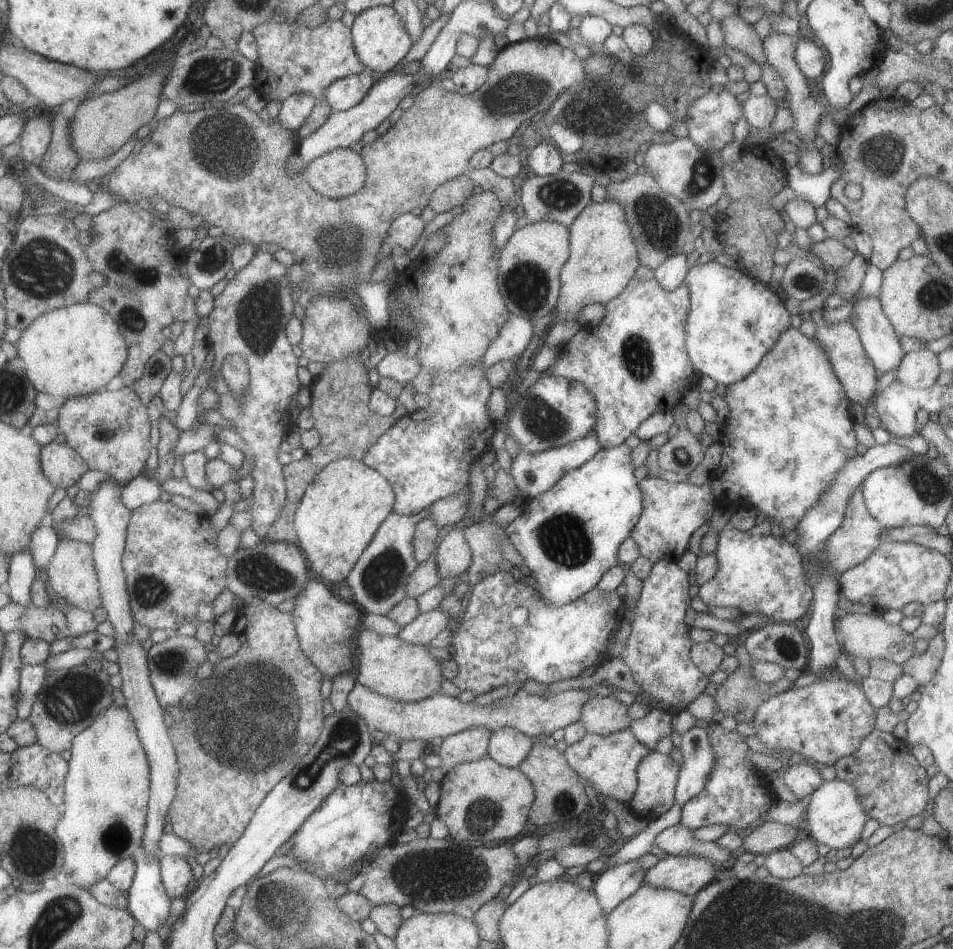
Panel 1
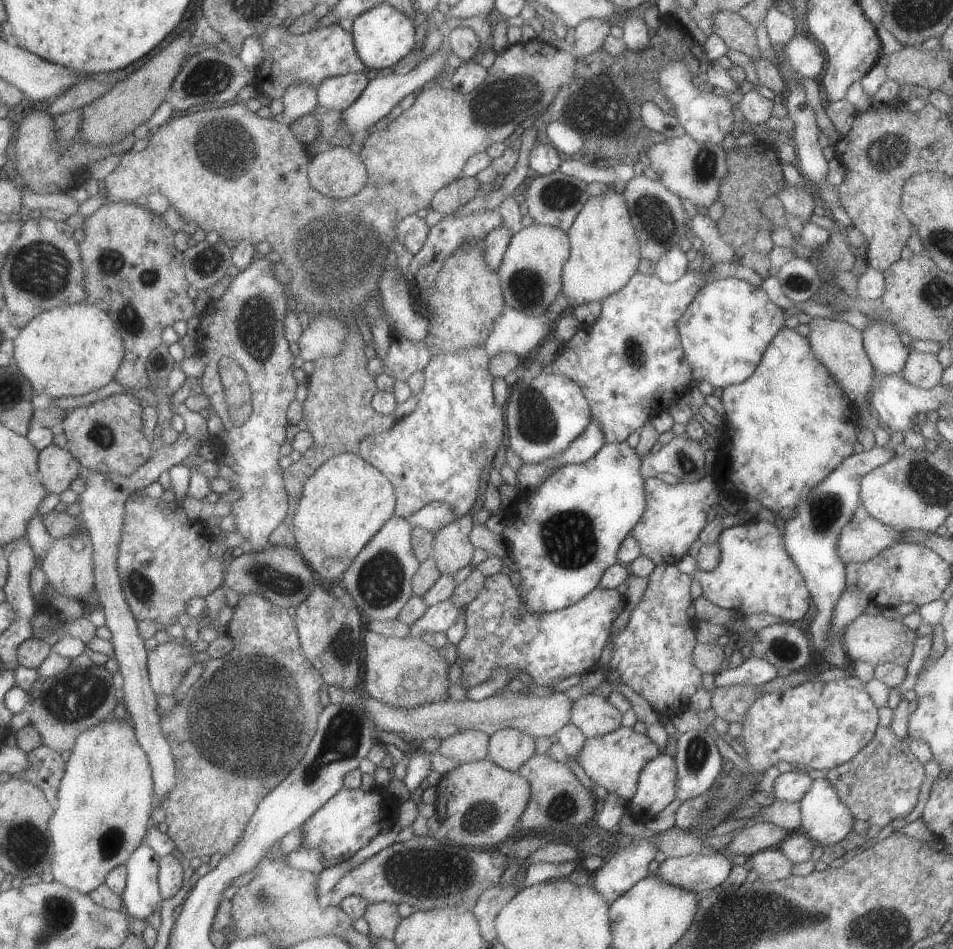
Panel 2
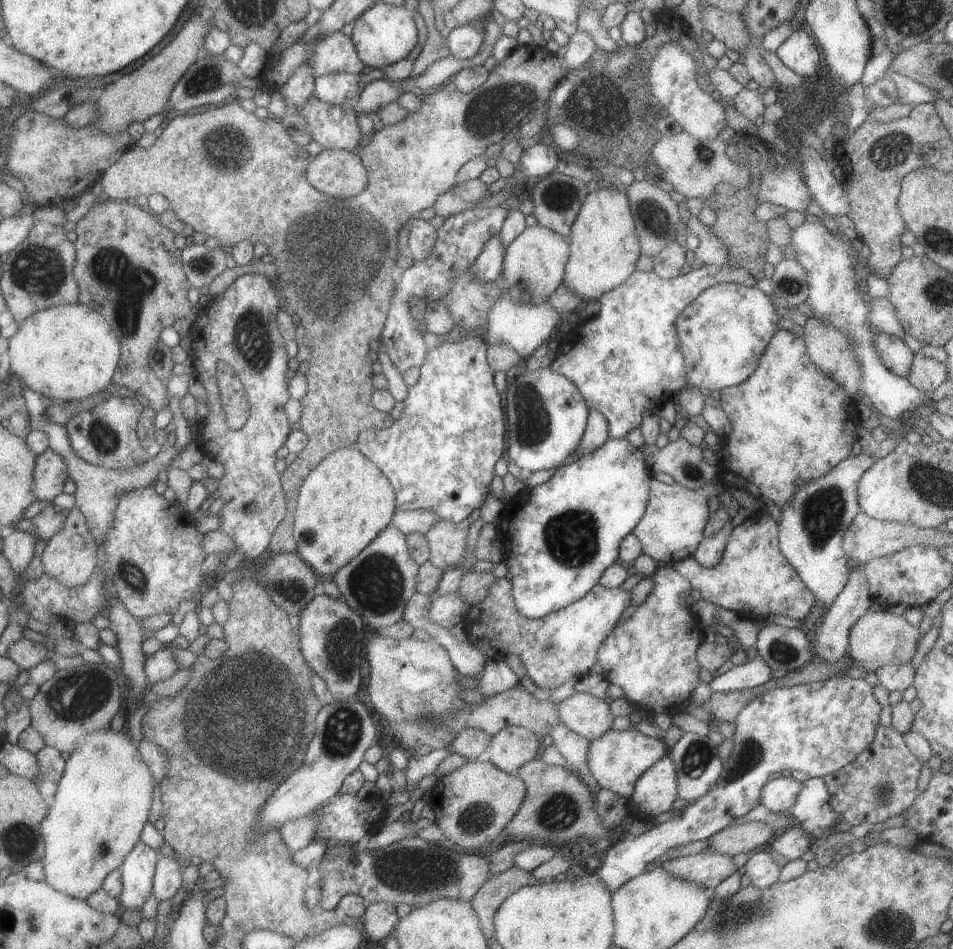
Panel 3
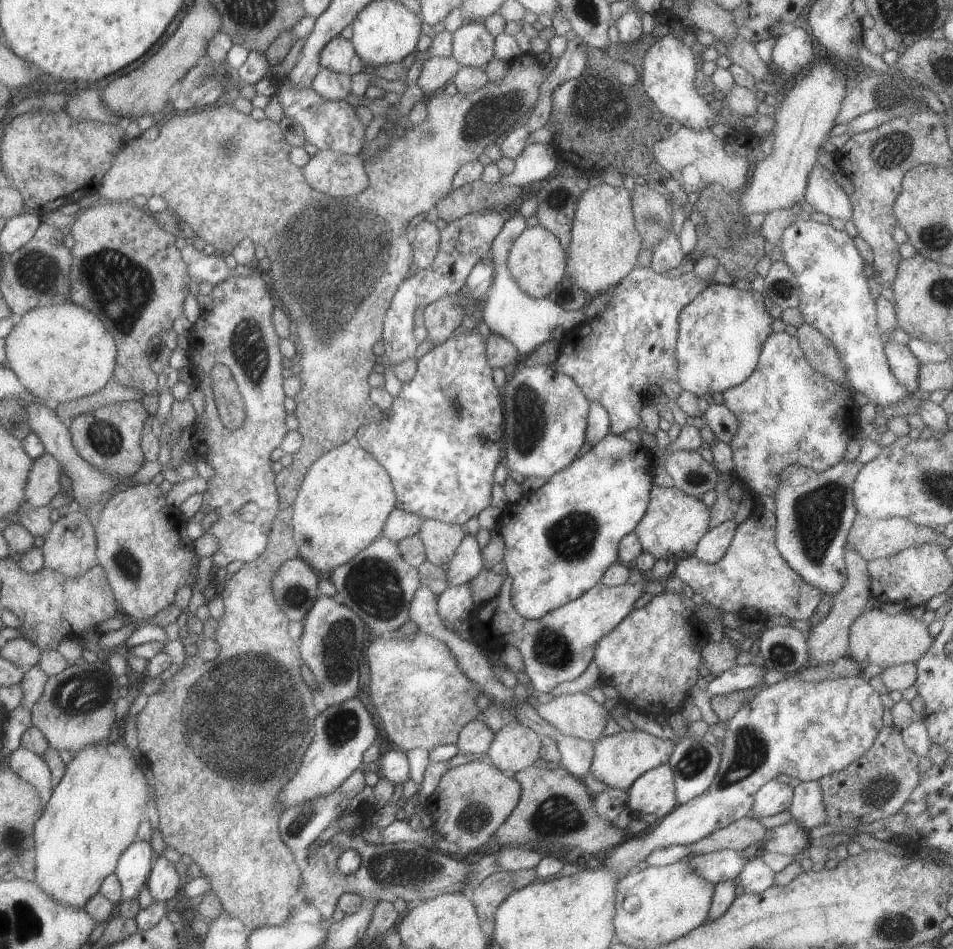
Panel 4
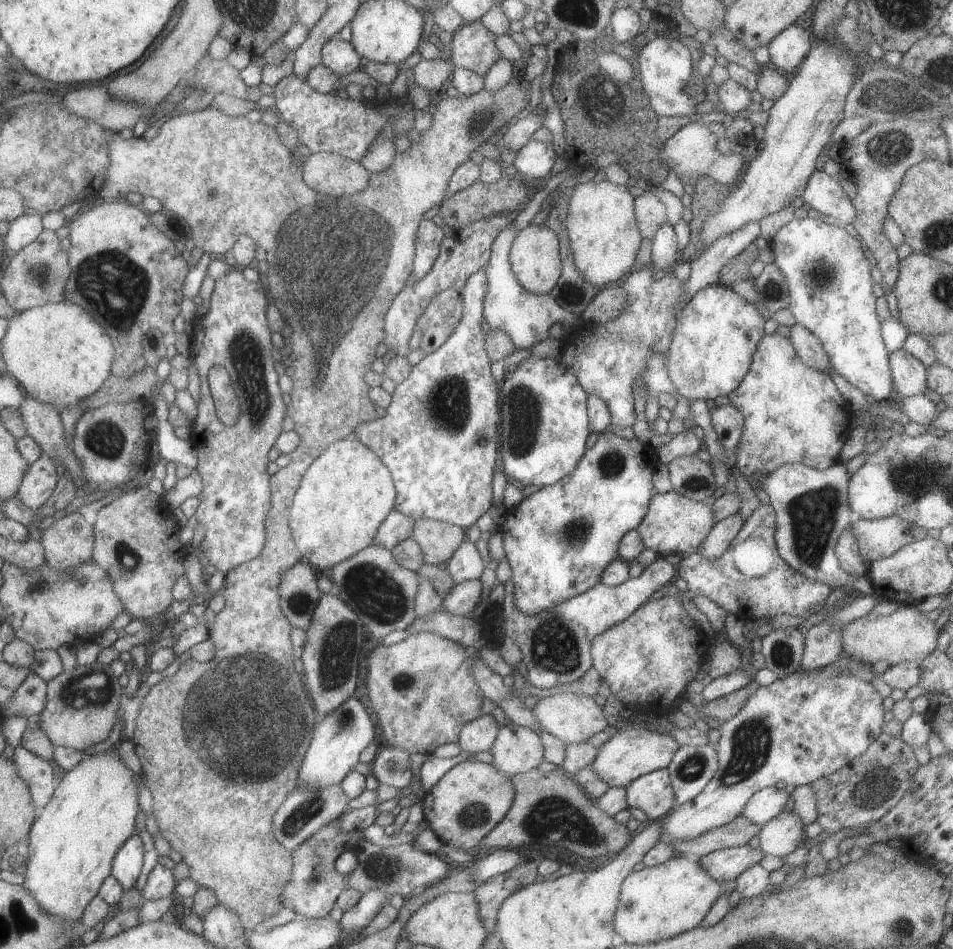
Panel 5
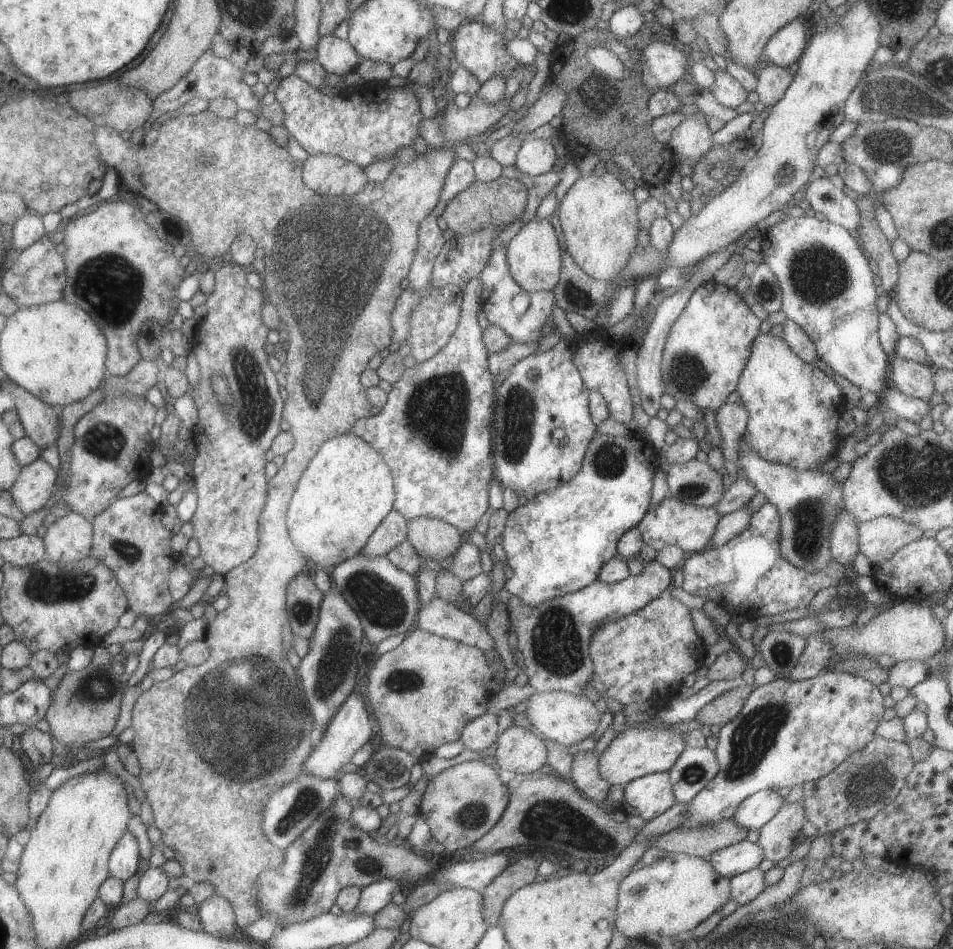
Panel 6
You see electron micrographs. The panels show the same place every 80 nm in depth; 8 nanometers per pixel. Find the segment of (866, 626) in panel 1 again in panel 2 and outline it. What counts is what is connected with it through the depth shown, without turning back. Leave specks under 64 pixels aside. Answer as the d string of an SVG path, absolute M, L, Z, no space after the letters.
M865 613L856 616L844 628L841 636L846 655L851 663L863 661L873 666L881 663L907 665L915 639L915 631L902 625L899 617L895 620L887 620L883 615L872 616Z

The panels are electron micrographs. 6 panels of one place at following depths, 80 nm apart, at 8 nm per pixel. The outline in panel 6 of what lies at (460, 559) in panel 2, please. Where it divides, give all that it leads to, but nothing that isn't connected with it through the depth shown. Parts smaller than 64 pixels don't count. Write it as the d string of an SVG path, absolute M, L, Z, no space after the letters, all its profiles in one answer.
M416 517L406 520L406 540L426 565L456 554L464 536L453 526L434 517Z

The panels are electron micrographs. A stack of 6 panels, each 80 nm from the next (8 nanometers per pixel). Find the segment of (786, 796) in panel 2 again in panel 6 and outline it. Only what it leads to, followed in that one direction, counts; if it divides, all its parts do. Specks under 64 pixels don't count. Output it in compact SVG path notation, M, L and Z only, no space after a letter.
M762 789L741 800L737 810L733 810L731 820L739 828L759 830L777 814L784 799L774 789Z

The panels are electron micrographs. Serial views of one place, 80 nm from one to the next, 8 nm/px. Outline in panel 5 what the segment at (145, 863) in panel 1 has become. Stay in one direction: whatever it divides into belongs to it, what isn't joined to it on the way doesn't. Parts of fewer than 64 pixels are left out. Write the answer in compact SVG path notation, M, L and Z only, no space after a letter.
M135 832L129 836L111 862L110 875L121 884L123 891L133 888L143 865L143 844Z

